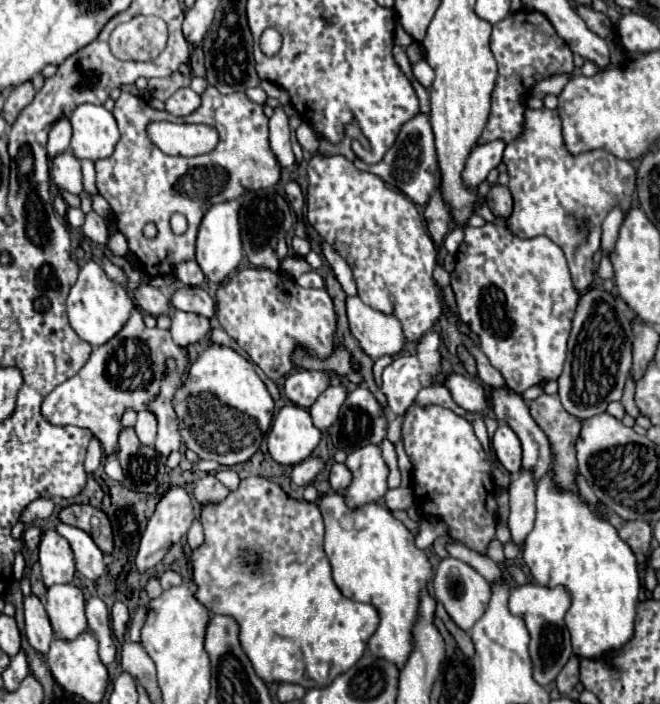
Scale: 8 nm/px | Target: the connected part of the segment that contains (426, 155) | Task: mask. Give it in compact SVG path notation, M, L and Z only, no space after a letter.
M418 114L416 118L408 120L408 124L404 124L404 128L400 130L396 144L386 152L384 160L380 164L374 166L364 166L364 170L374 172L376 176L380 176L388 186L396 188L406 194L414 204L426 204L432 190L436 188L436 168L438 168L438 160L436 160L436 148L434 148L434 134L430 128L430 122L424 114Z

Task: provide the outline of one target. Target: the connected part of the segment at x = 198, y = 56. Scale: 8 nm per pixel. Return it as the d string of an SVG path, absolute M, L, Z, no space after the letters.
M194 46L190 54L190 70L194 76L204 76L204 54L200 46Z

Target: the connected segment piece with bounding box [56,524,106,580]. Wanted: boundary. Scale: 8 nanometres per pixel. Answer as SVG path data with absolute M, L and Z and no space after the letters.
M58 524L56 530L70 542L72 552L74 552L74 560L76 560L76 570L88 580L100 578L106 570L106 564L102 560L104 554L96 546L96 542L84 530L68 526L68 524Z

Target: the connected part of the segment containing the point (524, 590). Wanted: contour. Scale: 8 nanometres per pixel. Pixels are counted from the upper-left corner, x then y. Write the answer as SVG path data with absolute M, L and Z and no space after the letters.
M536 582L524 584L524 586L516 586L510 594L508 600L508 608L512 614L522 616L528 632L530 632L530 658L532 658L532 666L534 666L534 680L542 686L554 682L554 678L558 676L560 668L568 662L568 656L572 654L572 644L570 644L570 632L564 624L564 614L570 608L570 592L564 586L556 586L556 588L546 588L540 586Z

